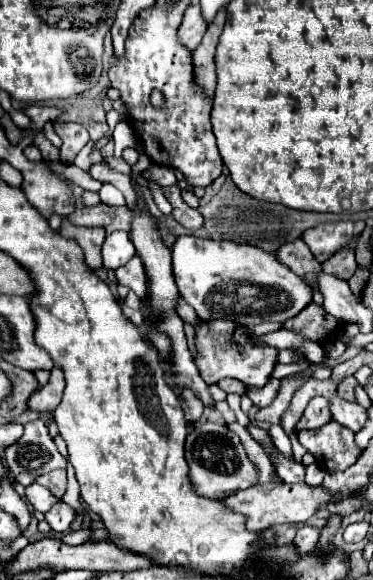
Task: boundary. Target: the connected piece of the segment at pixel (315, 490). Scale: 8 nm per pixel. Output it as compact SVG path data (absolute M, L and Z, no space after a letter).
M305 482L297 484L257 484L251 486L251 490L241 490L237 494L231 494L229 498L223 500L231 510L237 510L247 516L247 526L249 530L265 530L275 524L285 524L285 522L295 522L295 524L305 524L311 516L321 506L327 506L333 502L333 494L325 490L323 486L309 486Z

